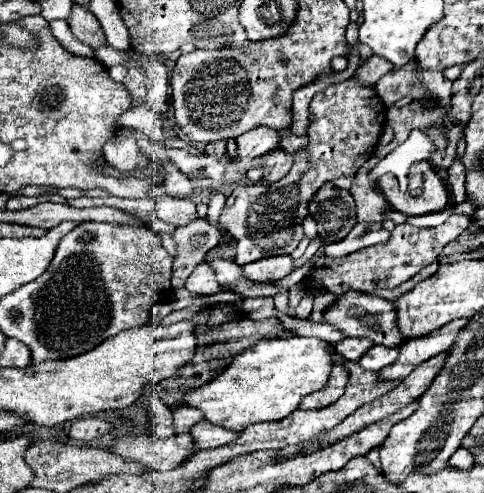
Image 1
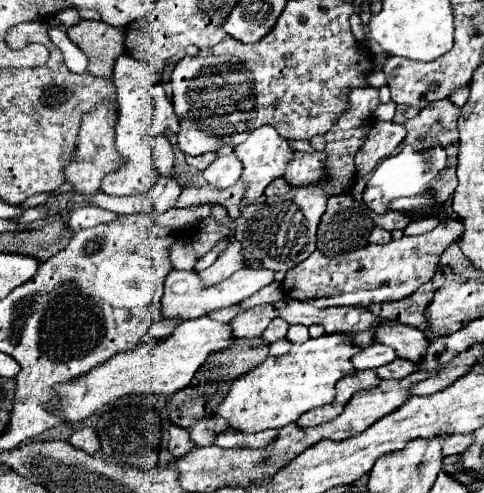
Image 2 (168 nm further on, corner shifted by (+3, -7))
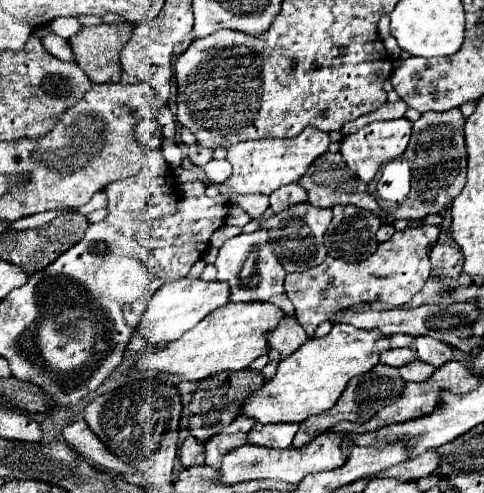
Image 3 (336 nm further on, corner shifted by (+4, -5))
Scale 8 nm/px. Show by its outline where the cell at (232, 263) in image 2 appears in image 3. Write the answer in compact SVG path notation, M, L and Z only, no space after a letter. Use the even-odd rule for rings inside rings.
M258 229L254 233L246 233L246 235L242 233L242 235L228 239L220 247L214 267L218 269L216 279L226 281L230 285L232 301L272 301L272 305L280 305L280 309L294 315L294 307L286 299L284 287L282 287L286 271L278 263L276 255L272 253L264 229Z

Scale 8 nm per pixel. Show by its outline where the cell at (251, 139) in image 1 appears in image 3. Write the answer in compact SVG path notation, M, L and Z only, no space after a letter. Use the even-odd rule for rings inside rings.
M212 159L204 171L210 183L224 183L232 175L232 165L226 159Z

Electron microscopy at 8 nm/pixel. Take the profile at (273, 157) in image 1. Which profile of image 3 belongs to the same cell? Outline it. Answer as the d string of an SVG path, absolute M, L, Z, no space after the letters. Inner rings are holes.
M292 183L292 185L282 185L280 189L276 189L276 193L270 195L270 207L272 207L274 213L278 213L280 209L284 209L284 207L288 207L288 205L302 203L302 201L306 201L306 199L308 199L308 197L306 197L306 191L304 191L300 185L296 185L296 183Z

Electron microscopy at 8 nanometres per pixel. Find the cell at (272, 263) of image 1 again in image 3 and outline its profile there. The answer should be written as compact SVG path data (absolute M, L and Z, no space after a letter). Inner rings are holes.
M182 277L180 281L164 283L146 307L136 331L146 339L150 347L164 345L168 341L180 339L188 329L192 329L202 317L230 301L228 285L224 281L202 281L198 277Z

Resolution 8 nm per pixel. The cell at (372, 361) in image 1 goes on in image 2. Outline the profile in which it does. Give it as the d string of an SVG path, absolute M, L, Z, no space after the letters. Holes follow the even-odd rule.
M395 359L393 363L377 369L381 379L403 379L403 377L415 373L415 371L417 371L417 365L409 363L407 359Z

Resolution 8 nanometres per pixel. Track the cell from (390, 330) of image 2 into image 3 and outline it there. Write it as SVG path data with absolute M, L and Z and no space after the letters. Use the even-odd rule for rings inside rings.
M414 337L414 341L410 343L410 349L416 353L416 357L424 363L430 363L434 367L444 365L446 361L452 359L452 347L446 343L440 343L432 337Z

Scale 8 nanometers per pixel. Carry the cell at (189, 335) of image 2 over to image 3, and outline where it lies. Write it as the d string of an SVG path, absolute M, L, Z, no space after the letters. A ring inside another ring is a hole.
M228 303L216 311L212 311L208 317L204 317L194 329L184 333L184 337L170 341L164 349L140 355L130 371L160 371L168 375L176 375L186 381L198 381L204 377L210 377L220 371L238 371L248 365L258 355L264 355L268 351L268 343L264 339L264 333L274 329L278 321L282 319L284 311L270 303Z

